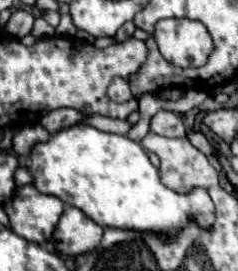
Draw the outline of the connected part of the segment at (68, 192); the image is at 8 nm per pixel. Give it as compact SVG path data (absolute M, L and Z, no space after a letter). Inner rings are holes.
M73 125L55 133L47 143L39 143L31 151L29 171L33 175L33 185L43 195L53 195L67 205L81 209L101 227L115 229L133 229L141 233L155 233L163 241L175 239L183 227L195 223L201 229L211 229L215 223L215 205L205 189L191 189L189 193L177 193L161 183L159 169L149 161L147 153L137 141L131 141L127 135L105 133L89 125Z

